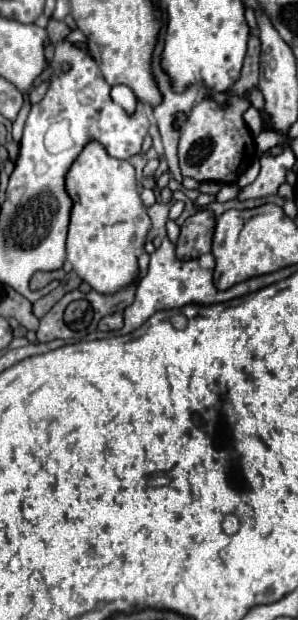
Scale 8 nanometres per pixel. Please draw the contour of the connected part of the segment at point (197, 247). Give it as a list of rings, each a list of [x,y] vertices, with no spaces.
[[[199,210],[185,220],[177,240],[177,258],[195,260],[211,250],[215,230],[215,214],[211,210]]]

